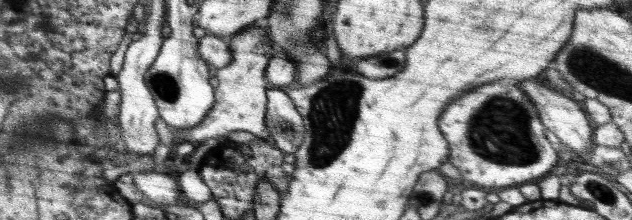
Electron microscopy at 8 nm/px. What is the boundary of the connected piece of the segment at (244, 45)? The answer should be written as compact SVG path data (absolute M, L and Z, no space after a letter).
M253 23L232 35L229 45L232 60L224 68L217 70L216 78L219 84L214 92L214 106L208 111L206 118L195 127L188 129L170 127L175 143L188 142L196 147L203 144L207 138L227 136L230 132L238 132L238 130L245 130L268 140L270 136L270 129L266 125L268 88L264 77L266 67L273 55L272 43L268 39L266 30Z

